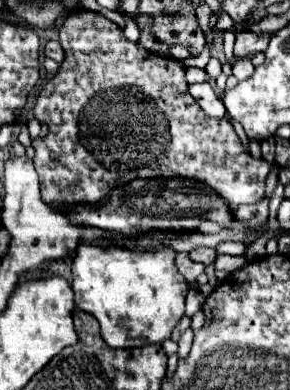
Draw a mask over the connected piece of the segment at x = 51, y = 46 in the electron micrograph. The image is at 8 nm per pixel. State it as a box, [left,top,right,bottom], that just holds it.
[45,41,63,63]

